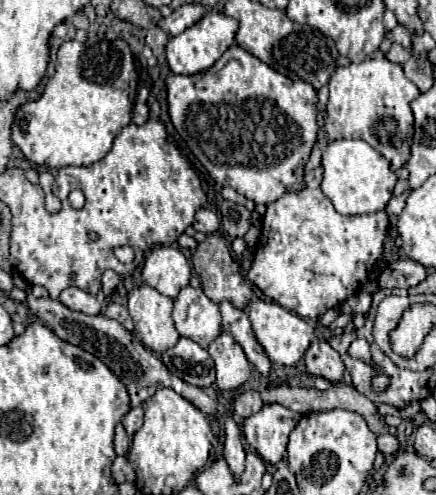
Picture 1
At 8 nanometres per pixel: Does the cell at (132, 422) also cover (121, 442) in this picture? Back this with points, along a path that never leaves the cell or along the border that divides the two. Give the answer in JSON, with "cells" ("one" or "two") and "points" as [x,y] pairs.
{"cells":"two","points":[[121,422],[121,424],[124,426],[125,432],[128,434],[128,437],[131,438]]}

